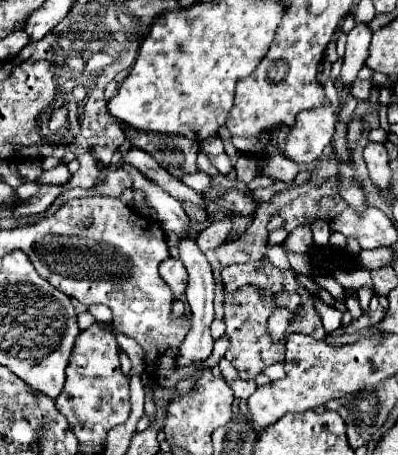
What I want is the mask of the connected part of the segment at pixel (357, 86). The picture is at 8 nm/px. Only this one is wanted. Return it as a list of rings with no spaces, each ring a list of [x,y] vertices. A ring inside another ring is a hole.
[[[355,79],[355,81],[351,83],[349,91],[351,91],[351,95],[353,95],[353,97],[357,97],[359,101],[363,101],[363,99],[367,99],[367,97],[369,97],[371,87],[373,87],[373,83],[371,83],[371,81],[361,81],[361,79]]]

